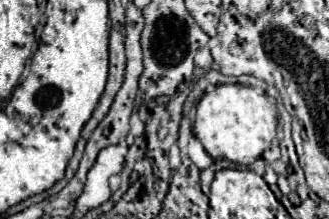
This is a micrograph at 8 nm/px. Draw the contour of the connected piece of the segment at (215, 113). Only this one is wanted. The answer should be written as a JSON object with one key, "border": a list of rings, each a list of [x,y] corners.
{"border":[[[217,86],[199,100],[193,132],[209,156],[249,166],[261,158],[277,134],[277,108],[265,94],[259,94],[251,86]]]}

